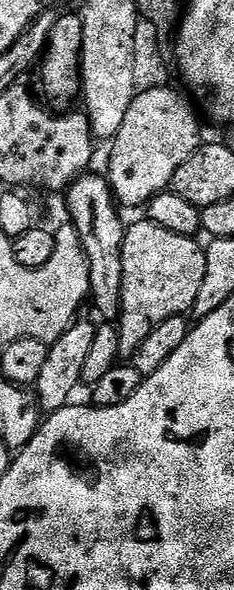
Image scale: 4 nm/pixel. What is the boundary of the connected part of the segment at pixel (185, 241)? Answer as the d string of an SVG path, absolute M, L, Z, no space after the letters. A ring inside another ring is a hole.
M141 219L127 226L122 243L122 307L120 309L120 355L130 359L138 351L138 347L150 335L158 323L166 323L171 317L182 317L192 313L194 299L198 299L198 291L202 287L202 279L206 279L205 246L199 245L196 237L178 235L174 231L166 231L166 227L158 227L153 221Z

